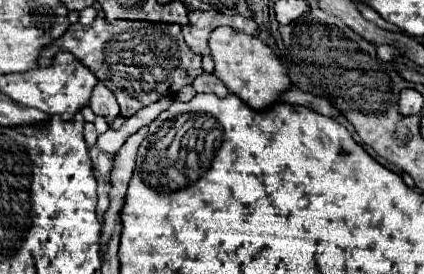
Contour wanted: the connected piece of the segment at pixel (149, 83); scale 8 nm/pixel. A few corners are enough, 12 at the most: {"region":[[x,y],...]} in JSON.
{"region":[[102,16],[70,26],[40,66],[72,52],[122,116],[192,84],[202,58],[178,24]]}

